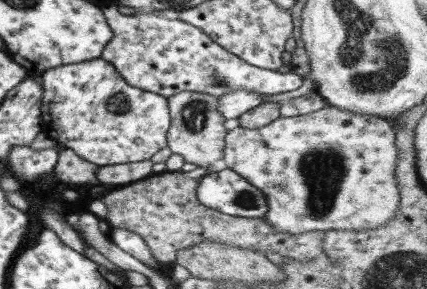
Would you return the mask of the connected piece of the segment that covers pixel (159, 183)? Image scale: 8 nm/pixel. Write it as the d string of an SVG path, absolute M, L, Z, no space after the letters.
M163 171L133 183L128 183L124 185L124 188L117 186L116 189L108 191L102 196L102 202L106 204L107 211L107 216L104 220L109 224L110 228L128 230L136 234L146 244L146 247L152 253L152 257L161 265L174 264L176 251L198 245L203 241L211 241L226 247L235 247L262 254L266 251L272 251L291 260L312 260L314 256L323 252L321 239L325 232L315 231L288 235L277 232L269 224L264 223L261 218L241 218L215 212L198 203L196 187L198 187L197 180L184 177L182 172L179 171Z

